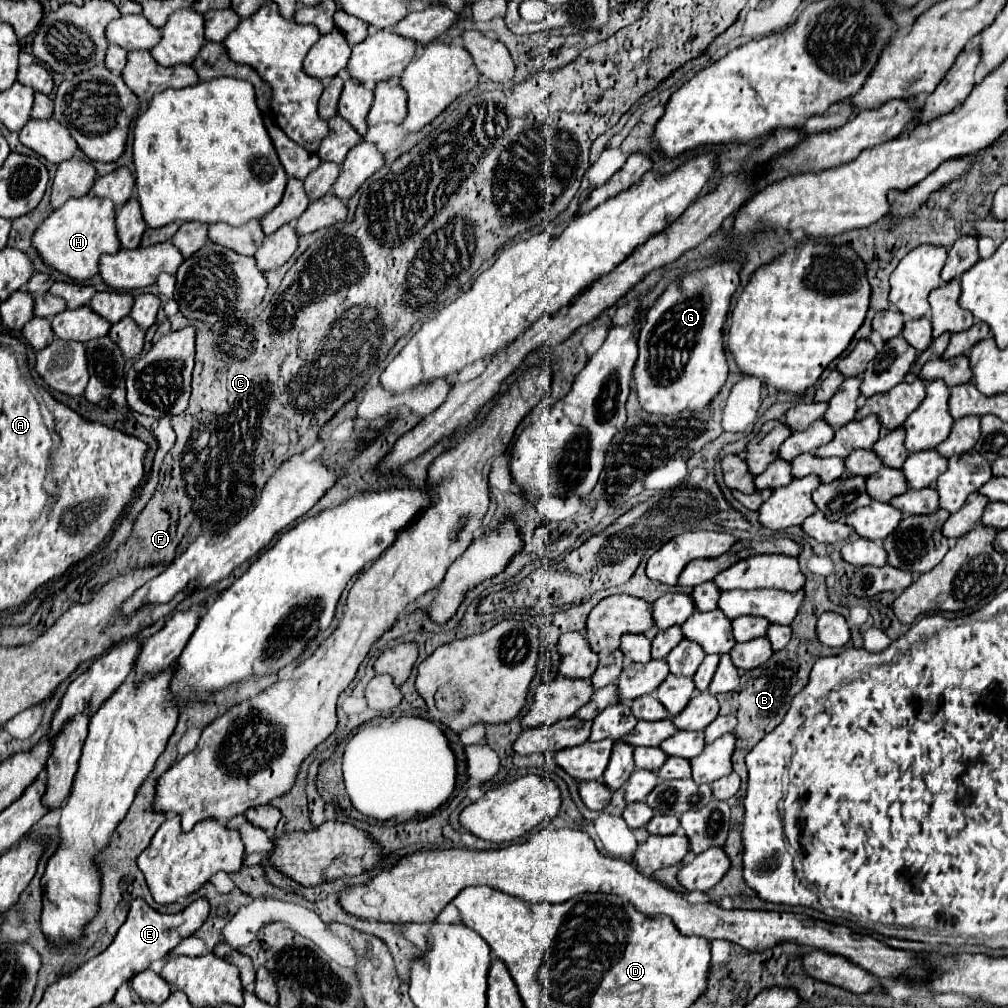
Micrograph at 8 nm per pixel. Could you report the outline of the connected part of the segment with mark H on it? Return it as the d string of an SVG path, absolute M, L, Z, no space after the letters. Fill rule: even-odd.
M91 192L87 196L69 200L65 206L53 210L53 214L37 226L37 232L33 232L33 248L47 266L75 282L83 282L95 276L99 272L99 256L115 254L119 250L113 202L97 198Z

